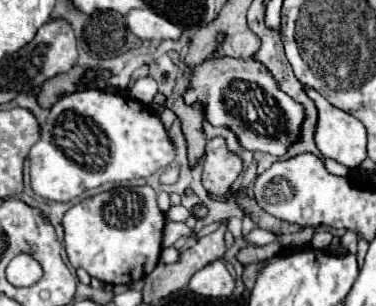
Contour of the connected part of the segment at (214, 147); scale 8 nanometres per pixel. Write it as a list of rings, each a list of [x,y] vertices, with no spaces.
[[[217,136],[207,142],[205,168],[203,168],[203,186],[207,192],[225,196],[237,176],[243,170],[243,160],[239,154],[231,152],[225,144],[225,138]]]

